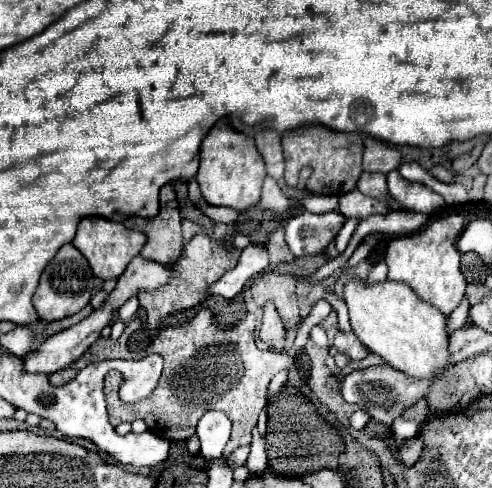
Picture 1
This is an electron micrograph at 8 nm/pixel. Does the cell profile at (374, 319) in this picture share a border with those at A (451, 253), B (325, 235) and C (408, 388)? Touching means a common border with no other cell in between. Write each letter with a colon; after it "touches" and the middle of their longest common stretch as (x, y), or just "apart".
A: touches (418, 295)
B: apart
C: touches (407, 373)

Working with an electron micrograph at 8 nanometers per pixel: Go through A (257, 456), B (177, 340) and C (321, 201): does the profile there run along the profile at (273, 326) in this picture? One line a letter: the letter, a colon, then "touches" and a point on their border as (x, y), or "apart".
A: apart
B: touches (276, 351)
C: apart

